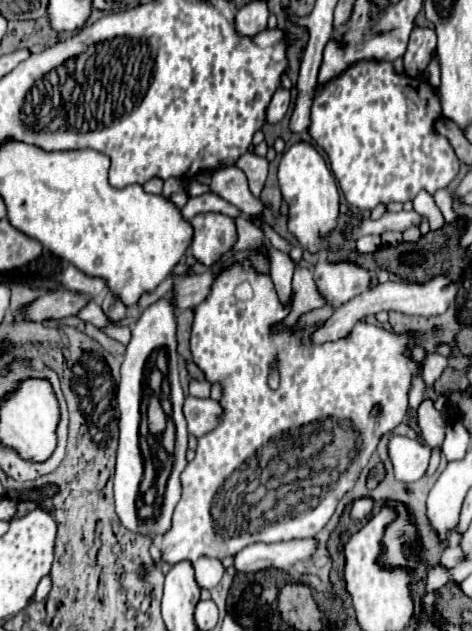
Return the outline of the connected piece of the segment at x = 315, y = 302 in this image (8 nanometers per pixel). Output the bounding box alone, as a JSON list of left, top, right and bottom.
[276,269,328,329]

